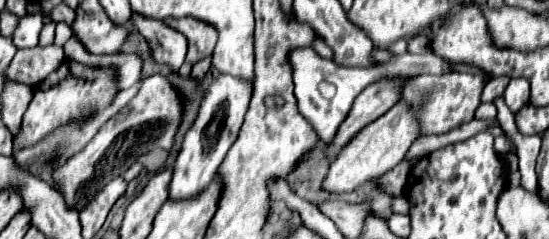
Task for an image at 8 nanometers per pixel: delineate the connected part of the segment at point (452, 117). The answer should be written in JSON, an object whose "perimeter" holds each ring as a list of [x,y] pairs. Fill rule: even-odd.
{"perimeter":[[[450,72],[442,76],[432,74],[390,76],[388,80],[398,80],[402,84],[400,100],[410,100],[410,104],[418,104],[418,108],[422,108],[422,116],[418,116],[418,120],[422,120],[422,136],[430,136],[430,134],[446,134],[448,130],[474,120],[474,112],[480,104],[480,92],[488,76]]]}

